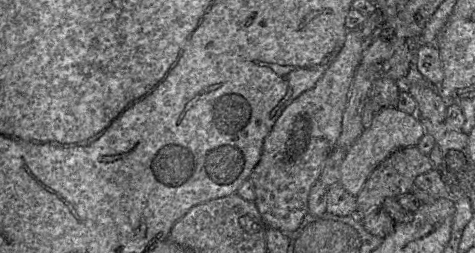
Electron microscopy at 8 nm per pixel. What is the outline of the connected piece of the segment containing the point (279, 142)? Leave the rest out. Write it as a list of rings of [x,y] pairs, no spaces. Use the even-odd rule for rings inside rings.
[[[358,29],[347,32],[341,51],[315,86],[294,99],[264,140],[258,164],[250,174],[255,187],[254,203],[267,228],[289,235],[308,212],[308,197],[342,131],[343,114],[354,75],[361,64],[365,39]]]

